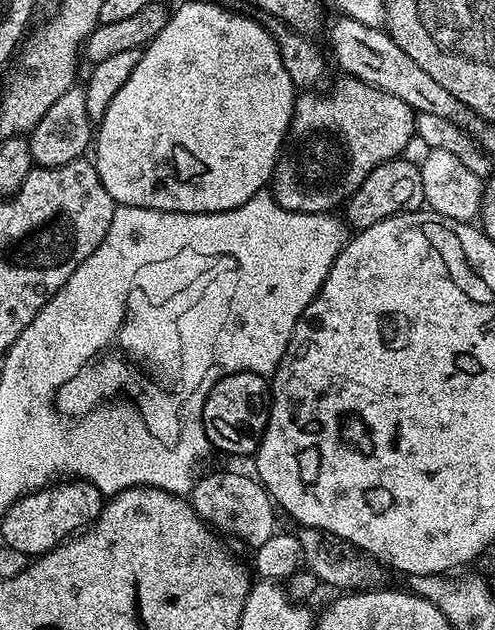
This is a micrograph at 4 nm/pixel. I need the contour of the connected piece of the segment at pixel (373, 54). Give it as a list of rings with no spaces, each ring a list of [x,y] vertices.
[[[337,16],[333,22],[333,27],[329,30],[329,46],[333,49],[338,64],[345,69],[342,71],[346,75],[371,84],[376,90],[391,92],[391,96],[399,96],[399,100],[406,102],[417,114],[443,116],[455,123],[460,123],[461,117],[467,114],[467,107],[464,103],[460,102],[451,92],[447,92],[447,88],[443,88],[443,84],[438,84],[432,76],[427,76],[427,72],[423,72],[423,68],[419,68],[419,64],[415,64],[415,60],[411,60],[411,56],[407,56],[407,52],[403,52],[403,48],[399,48],[399,44],[395,44],[392,36],[382,27],[359,24],[359,20],[354,18]]]

